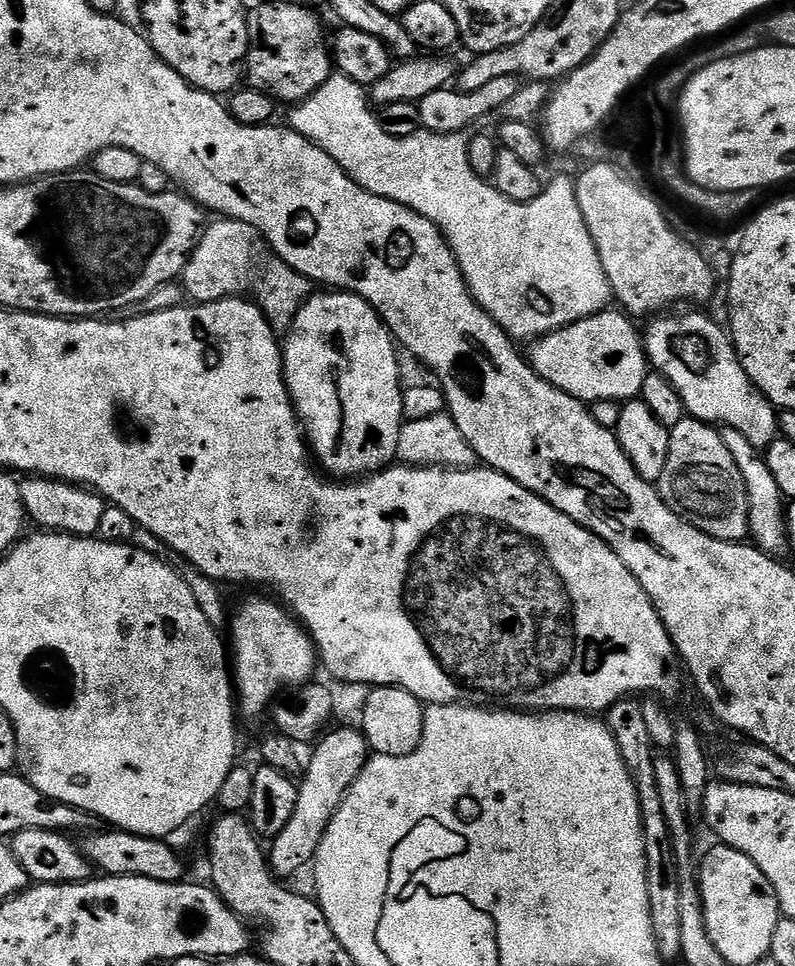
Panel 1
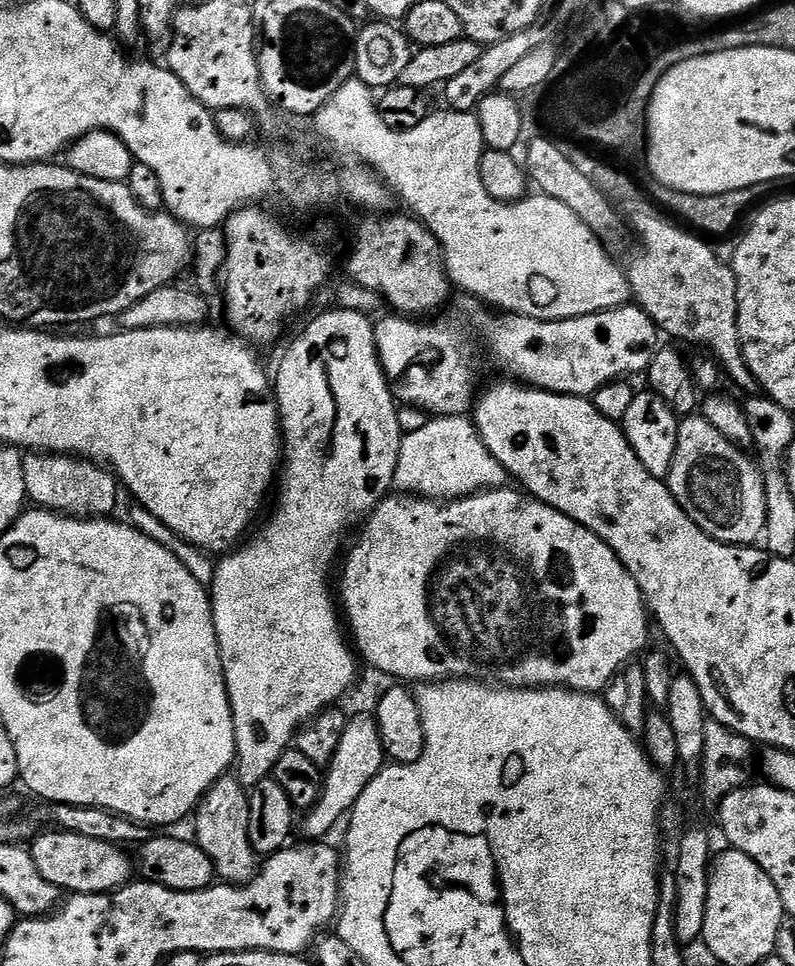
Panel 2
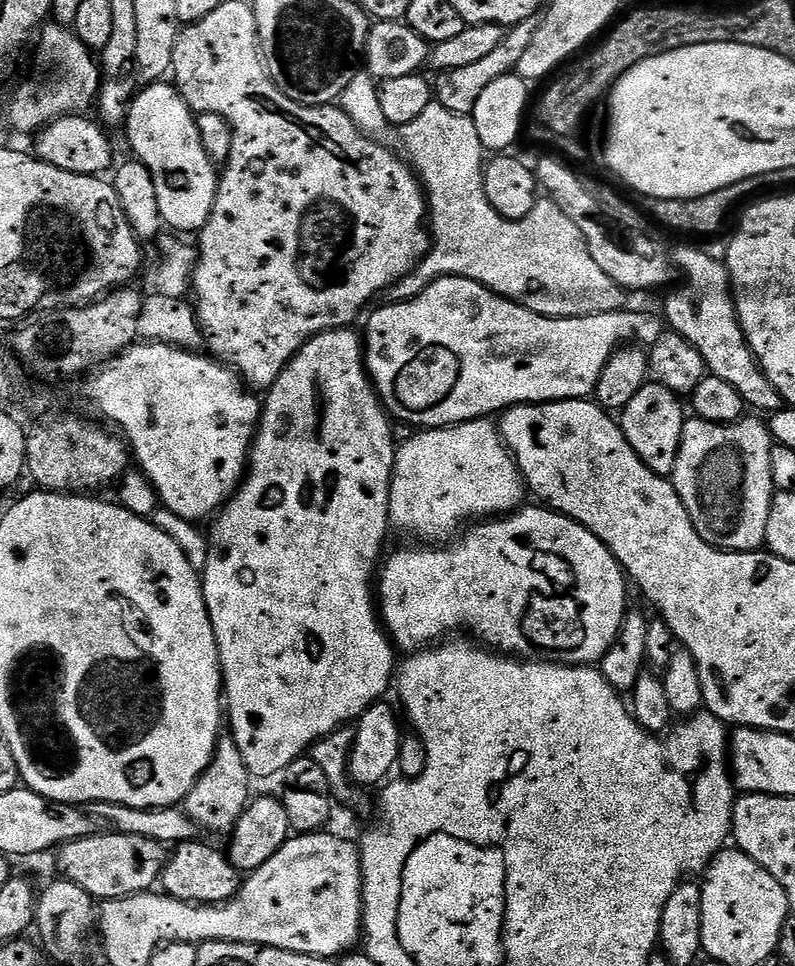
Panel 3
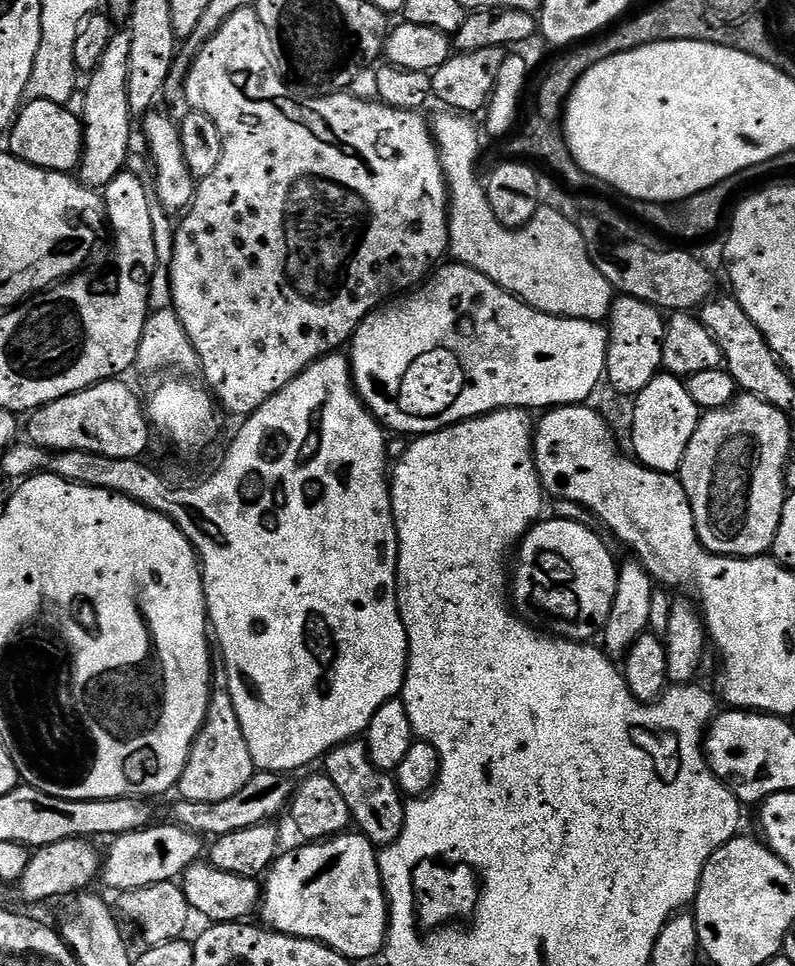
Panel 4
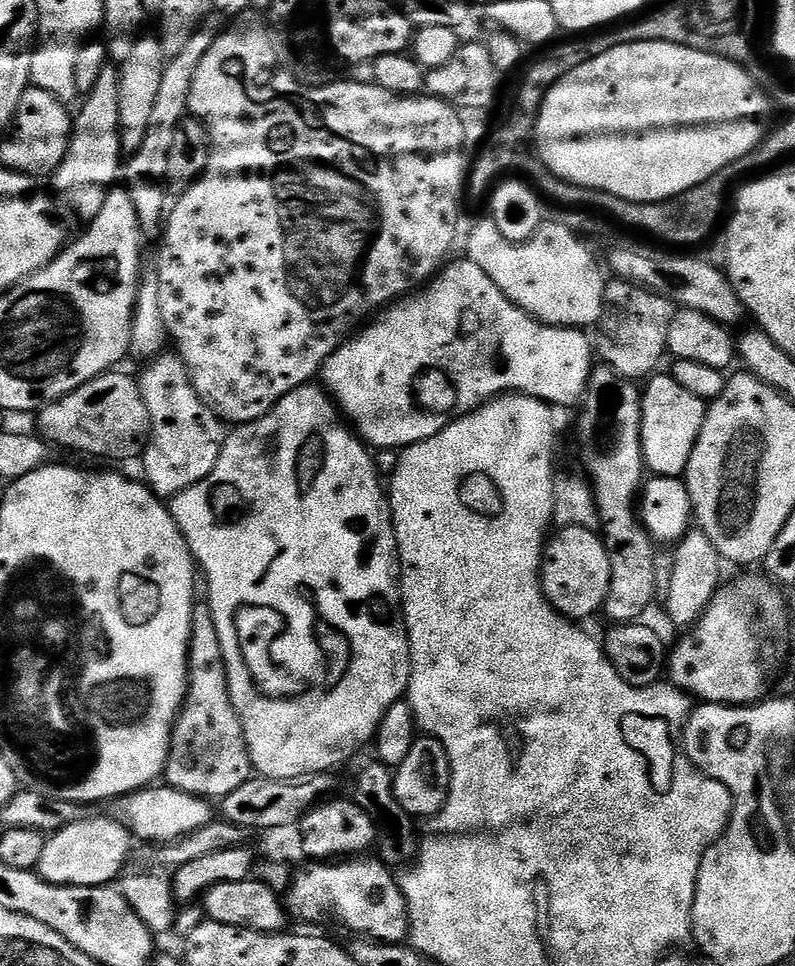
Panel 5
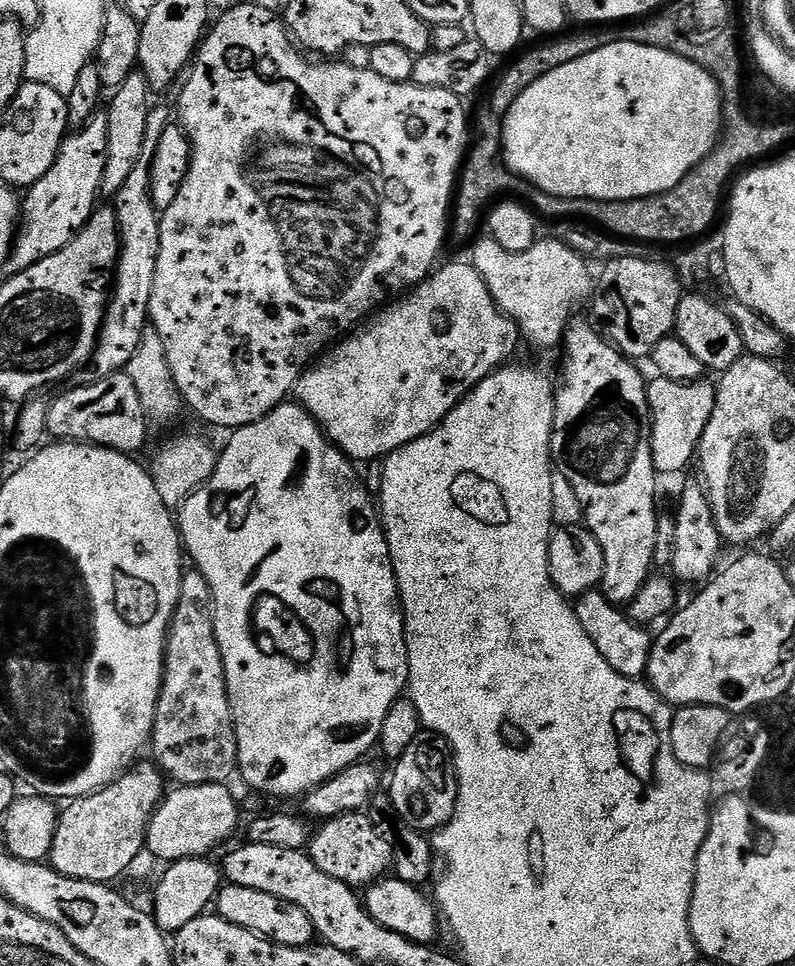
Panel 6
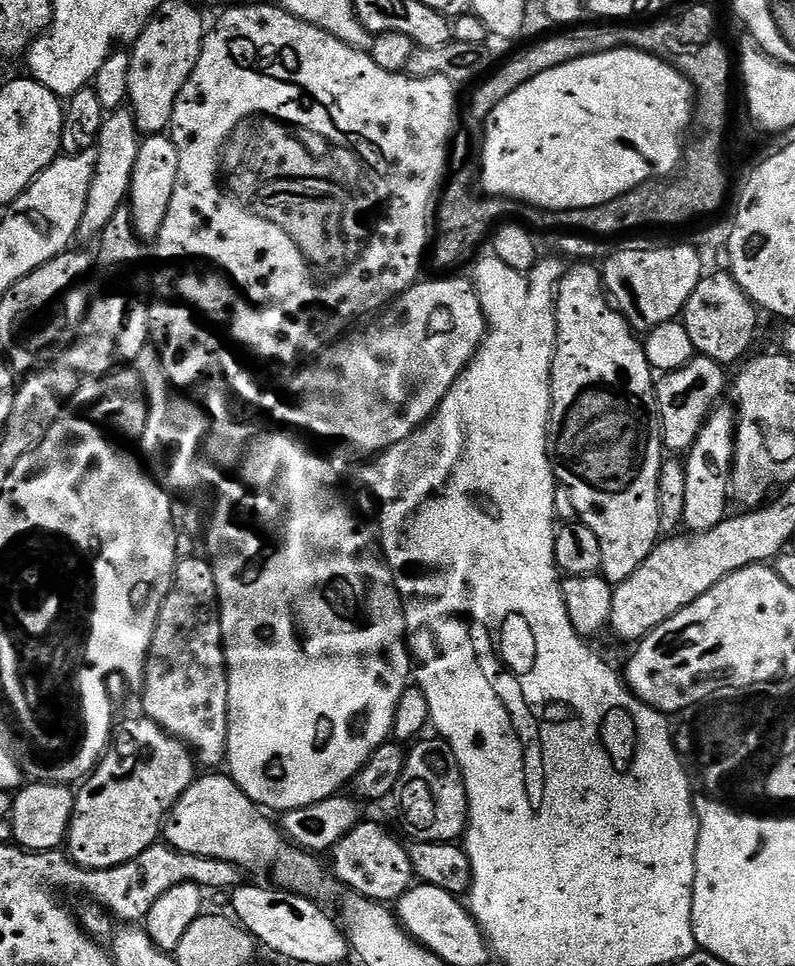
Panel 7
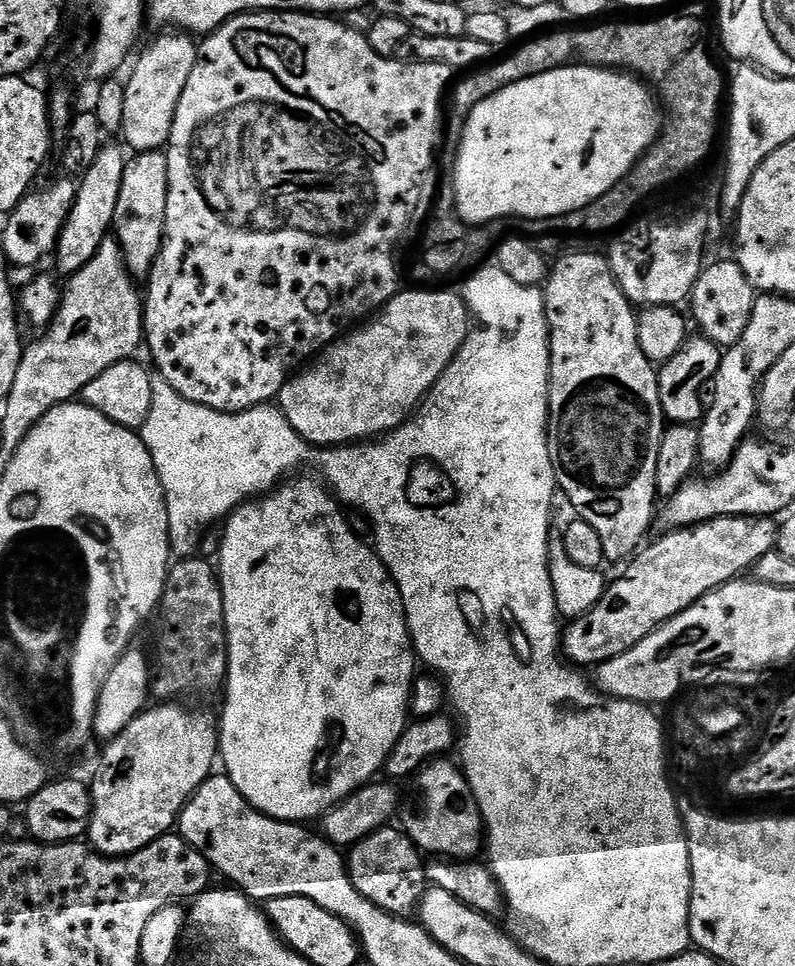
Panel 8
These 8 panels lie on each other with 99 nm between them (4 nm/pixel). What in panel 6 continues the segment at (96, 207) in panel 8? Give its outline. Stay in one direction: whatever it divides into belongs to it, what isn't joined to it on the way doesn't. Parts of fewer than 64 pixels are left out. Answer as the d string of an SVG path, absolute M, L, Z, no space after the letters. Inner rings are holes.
M137 70L122 82L122 86L111 93L112 101L107 101L106 111L108 114L106 148L106 170L102 174L101 193L105 197L114 198L118 190L126 183L126 177L130 175L134 166L138 166L138 158L142 154L144 135L148 125L148 115L154 107L154 89L148 85L148 78L143 72Z

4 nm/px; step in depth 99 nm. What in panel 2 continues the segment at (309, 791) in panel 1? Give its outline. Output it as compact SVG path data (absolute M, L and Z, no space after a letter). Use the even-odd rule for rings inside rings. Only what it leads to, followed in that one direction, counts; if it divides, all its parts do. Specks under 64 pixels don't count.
M360 712L349 715L346 730L342 730L342 740L334 750L334 758L323 773L324 787L320 789L320 801L307 809L304 816L304 832L309 841L320 842L336 823L343 821L352 811L352 807L362 798L362 790L374 782L374 778L386 766L382 736L378 730L375 715Z

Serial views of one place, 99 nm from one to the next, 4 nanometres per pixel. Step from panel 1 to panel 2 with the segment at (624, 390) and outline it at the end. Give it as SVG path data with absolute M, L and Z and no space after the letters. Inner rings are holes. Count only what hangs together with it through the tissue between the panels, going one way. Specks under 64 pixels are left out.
M457 295L456 309L445 320L432 318L425 322L403 314L388 314L385 320L376 320L376 353L392 394L401 405L420 408L433 417L462 416L473 407L478 396L476 368L472 365L472 335L477 332L488 352L505 368L513 381L523 382L543 392L559 392L562 396L591 397L592 393L621 378L632 378L635 372L647 373L658 347L656 324L639 306L610 308L589 316L575 316L569 320L539 320L519 316L513 312L493 313L481 301L467 295Z

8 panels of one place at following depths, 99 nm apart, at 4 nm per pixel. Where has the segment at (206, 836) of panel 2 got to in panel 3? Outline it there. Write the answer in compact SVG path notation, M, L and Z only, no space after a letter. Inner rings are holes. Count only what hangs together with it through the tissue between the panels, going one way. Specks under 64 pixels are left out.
M224 734L220 737L220 743L216 745L216 753L212 761L206 766L206 770L194 782L190 794L182 801L182 807L201 829L212 832L231 833L240 821L240 815L250 803L248 787L254 784L254 778L248 772L246 762L242 760L242 750L238 750L236 741L231 735Z

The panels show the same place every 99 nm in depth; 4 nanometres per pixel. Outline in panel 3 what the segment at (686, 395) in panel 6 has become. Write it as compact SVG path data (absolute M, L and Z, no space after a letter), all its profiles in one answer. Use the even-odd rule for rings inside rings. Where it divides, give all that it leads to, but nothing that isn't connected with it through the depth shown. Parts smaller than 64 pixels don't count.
M649 382L644 385L634 398L623 408L618 423L624 432L624 437L630 442L630 446L642 458L642 462L650 470L654 470L660 476L671 477L676 465L676 455L680 449L680 439L686 413L682 405L681 397L670 391L666 386Z

